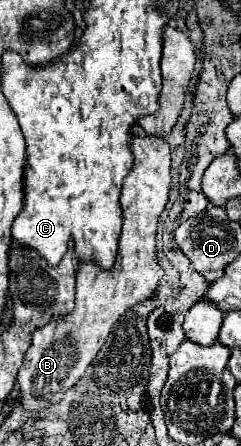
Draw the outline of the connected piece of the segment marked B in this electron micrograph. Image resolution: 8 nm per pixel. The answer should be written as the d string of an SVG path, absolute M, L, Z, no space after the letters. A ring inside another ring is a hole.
M134 137L132 153L134 167L126 175L120 195L124 227L116 263L110 271L102 271L92 263L80 263L76 275L74 311L66 319L48 323L32 335L32 345L26 351L24 363L18 371L20 407L24 411L38 411L62 401L64 393L80 381L88 365L106 343L112 325L128 309L152 297L164 275L164 269L156 257L156 227L170 193L170 147L162 137Z

